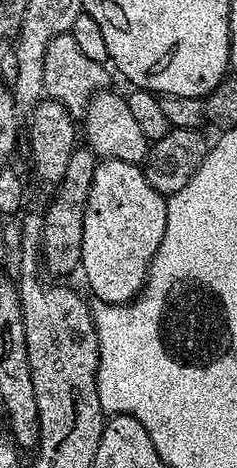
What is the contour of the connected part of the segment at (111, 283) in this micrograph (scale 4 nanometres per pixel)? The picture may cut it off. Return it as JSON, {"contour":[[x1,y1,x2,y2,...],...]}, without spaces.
{"contour":[[106,158,97,161,96,171,92,177,90,184,90,192,87,200,84,201,84,219,82,220,82,236,80,237,80,261,79,269,84,269,84,278,88,281,88,286,94,293,100,297,99,301,104,304,128,304,133,301,141,293,144,279,150,273,152,257,156,255,156,248,160,244,160,237,164,235,164,225,166,224,166,212,168,204,165,195,159,194,154,188,150,188,150,184,144,176,143,169,135,162,127,162,126,160,114,160]]}

